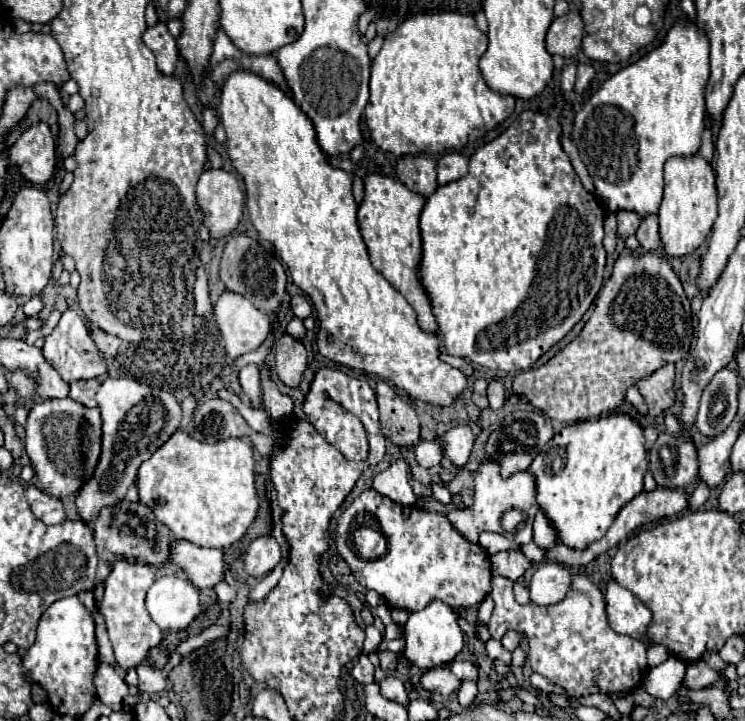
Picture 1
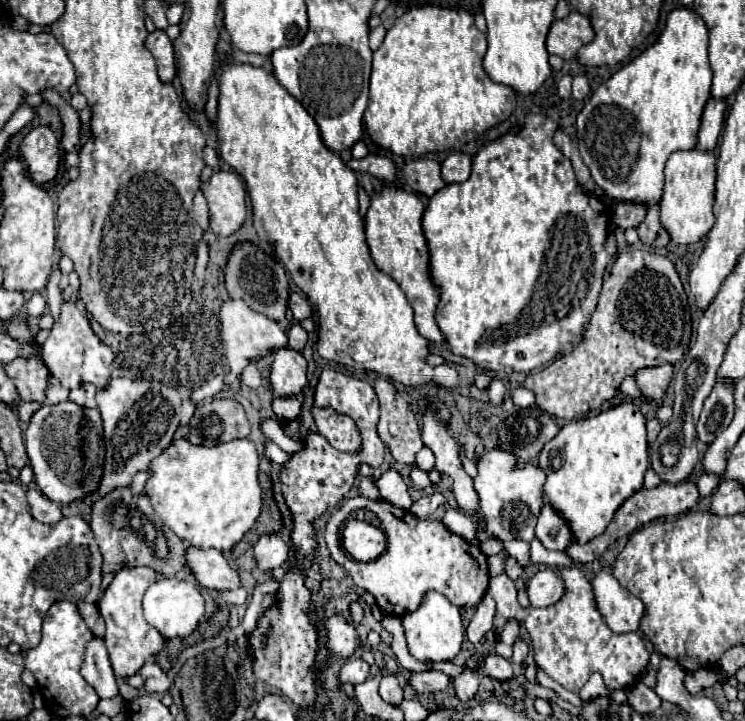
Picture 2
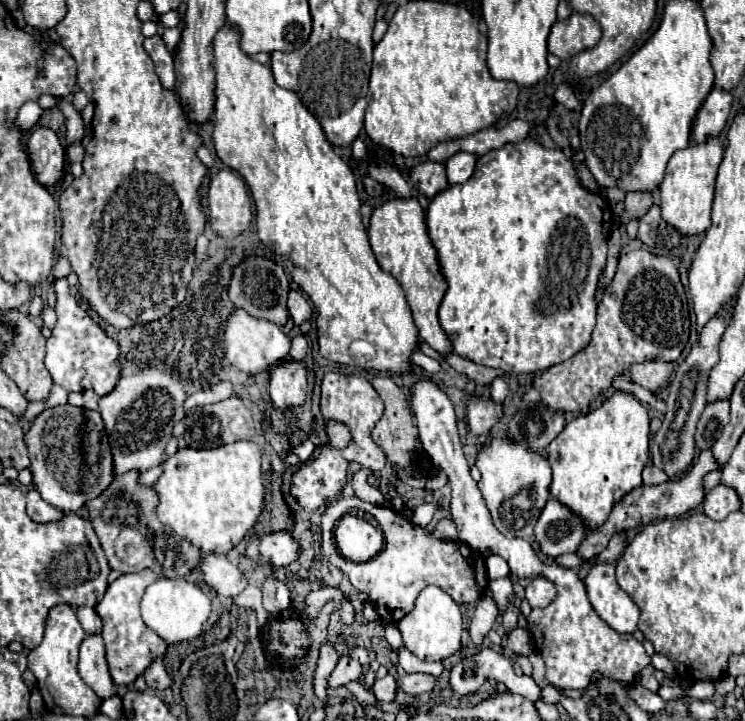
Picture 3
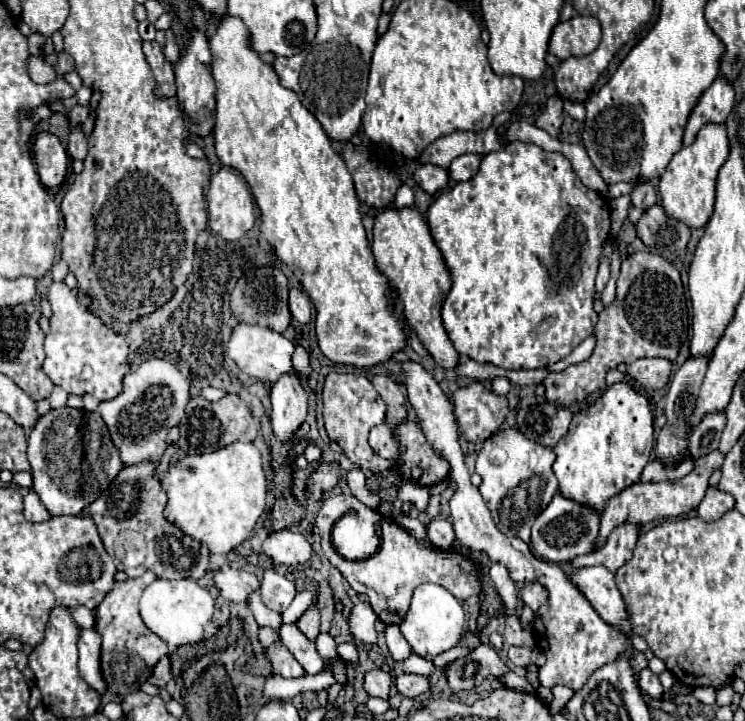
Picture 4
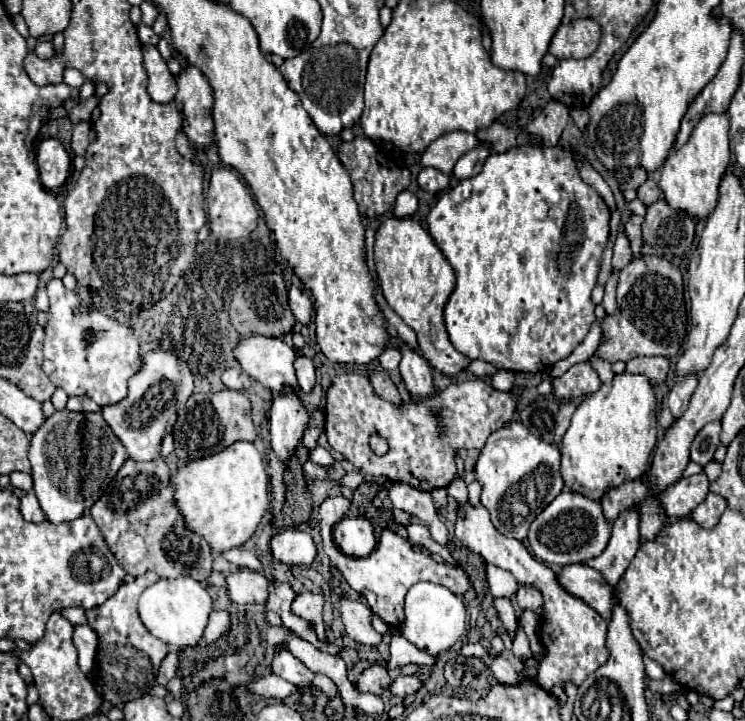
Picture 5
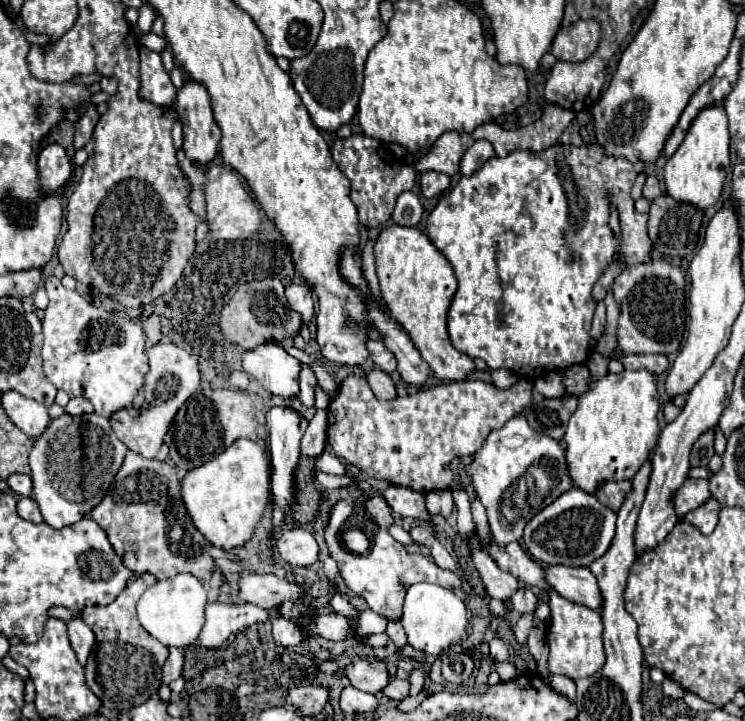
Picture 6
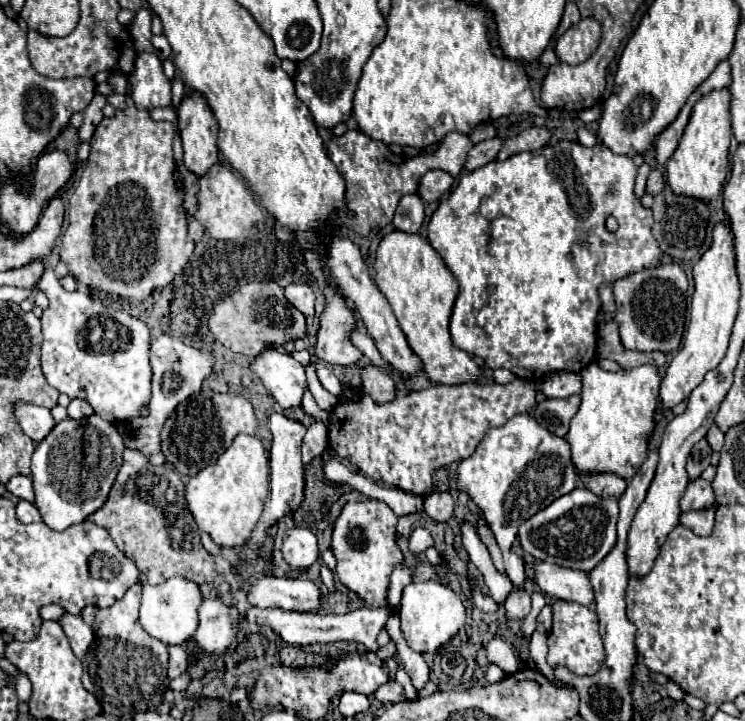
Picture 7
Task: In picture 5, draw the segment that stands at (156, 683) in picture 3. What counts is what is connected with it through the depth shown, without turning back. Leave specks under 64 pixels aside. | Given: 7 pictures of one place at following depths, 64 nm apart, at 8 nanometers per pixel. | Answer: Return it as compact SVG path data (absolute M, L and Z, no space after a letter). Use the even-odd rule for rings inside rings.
M170 652L170 654L164 658L162 666L160 666L160 674L156 676L156 682L162 684L162 686L166 686L172 678L176 678L178 664L180 664L180 660L178 660L178 652Z

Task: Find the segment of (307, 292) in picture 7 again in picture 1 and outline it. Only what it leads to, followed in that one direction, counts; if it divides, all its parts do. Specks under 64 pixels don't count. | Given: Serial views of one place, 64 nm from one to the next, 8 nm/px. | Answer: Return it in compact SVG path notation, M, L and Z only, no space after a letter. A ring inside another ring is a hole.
M294 294L294 296L292 296L290 306L292 306L294 316L298 316L298 318L308 318L308 316L312 314L312 308L310 308L308 298L306 298L306 296L302 296L302 294Z

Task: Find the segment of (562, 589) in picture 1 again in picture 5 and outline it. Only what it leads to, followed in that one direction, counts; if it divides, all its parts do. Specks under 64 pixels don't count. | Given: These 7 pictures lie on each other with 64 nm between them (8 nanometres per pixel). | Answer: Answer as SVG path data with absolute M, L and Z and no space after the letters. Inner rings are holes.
M520 586L516 592L516 604L522 610L536 610L542 606L542 594L532 586Z

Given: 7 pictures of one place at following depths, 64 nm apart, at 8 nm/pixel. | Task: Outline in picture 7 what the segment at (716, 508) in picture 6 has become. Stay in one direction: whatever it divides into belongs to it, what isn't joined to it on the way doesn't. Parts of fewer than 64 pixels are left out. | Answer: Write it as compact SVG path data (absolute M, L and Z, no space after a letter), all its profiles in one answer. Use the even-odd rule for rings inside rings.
M706 508L706 510L696 510L696 512L682 512L680 514L680 524L692 530L696 536L708 536L714 526L714 512L716 508Z

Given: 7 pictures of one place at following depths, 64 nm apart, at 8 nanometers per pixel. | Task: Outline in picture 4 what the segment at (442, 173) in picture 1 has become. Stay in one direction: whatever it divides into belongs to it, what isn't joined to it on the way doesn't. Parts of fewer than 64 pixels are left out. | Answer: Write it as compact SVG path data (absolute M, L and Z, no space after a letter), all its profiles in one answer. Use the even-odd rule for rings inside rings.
M462 154L460 158L456 158L450 166L450 178L454 182L460 180L468 180L472 176L476 176L476 172L480 170L480 162L482 162L484 154Z

